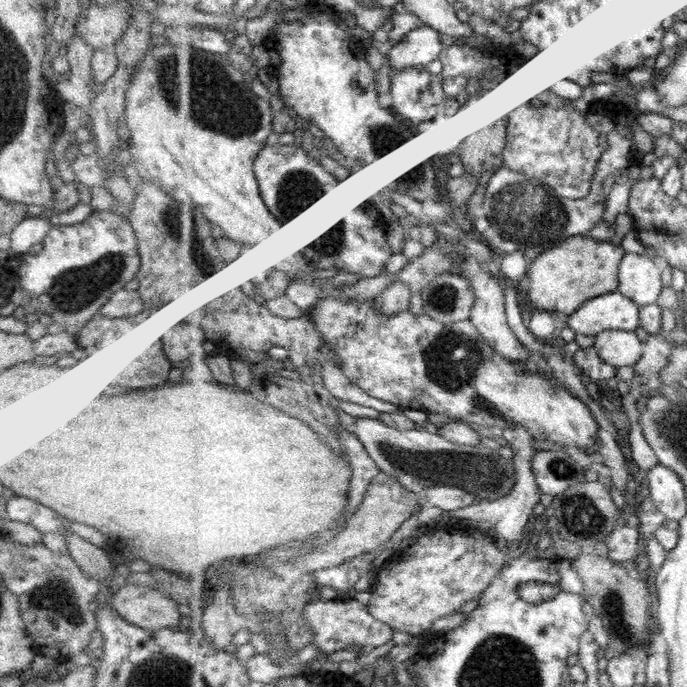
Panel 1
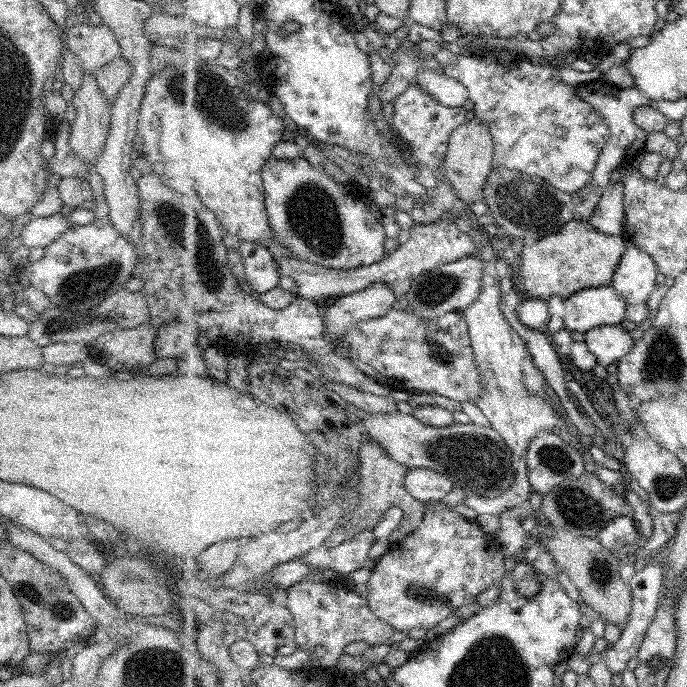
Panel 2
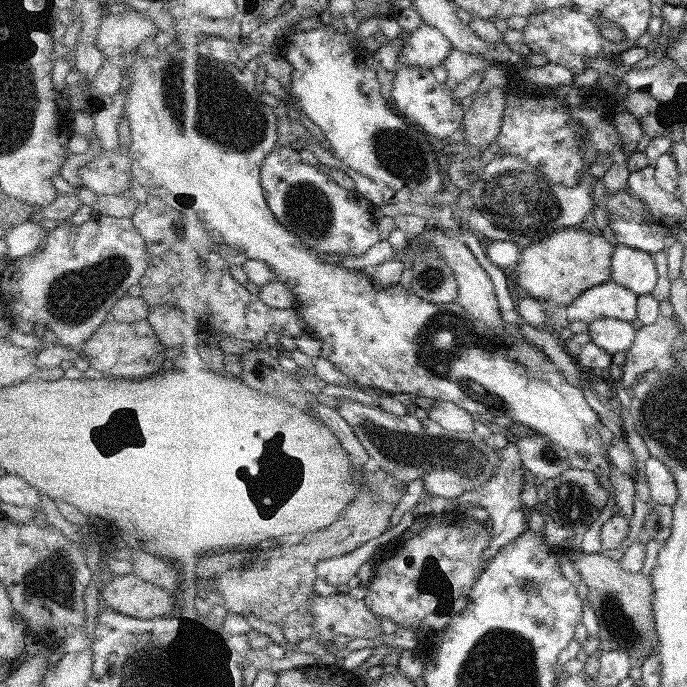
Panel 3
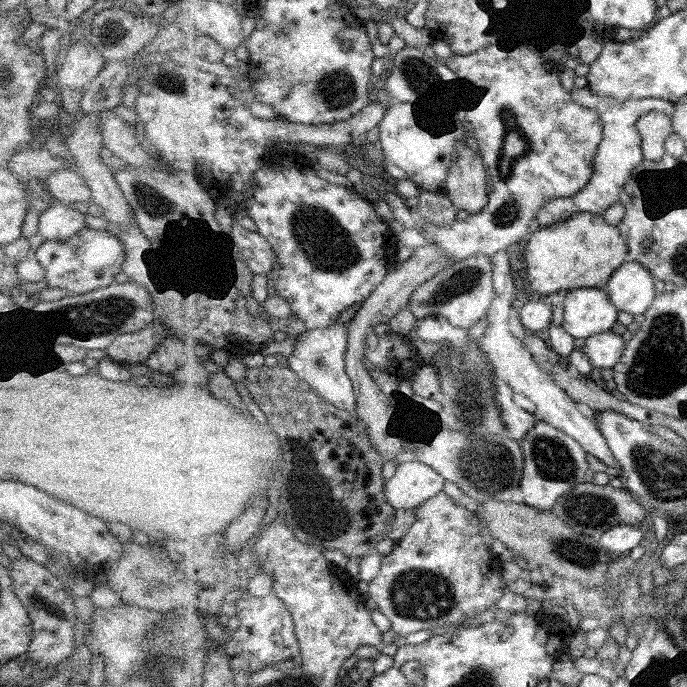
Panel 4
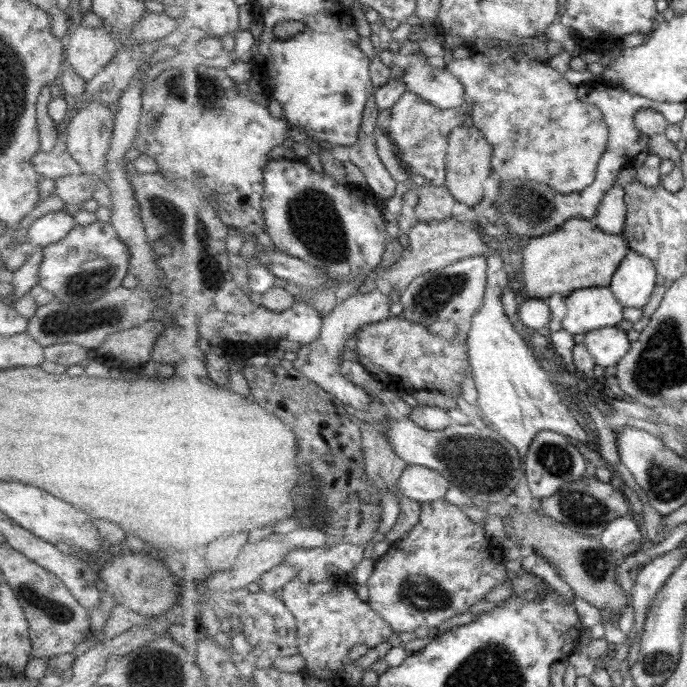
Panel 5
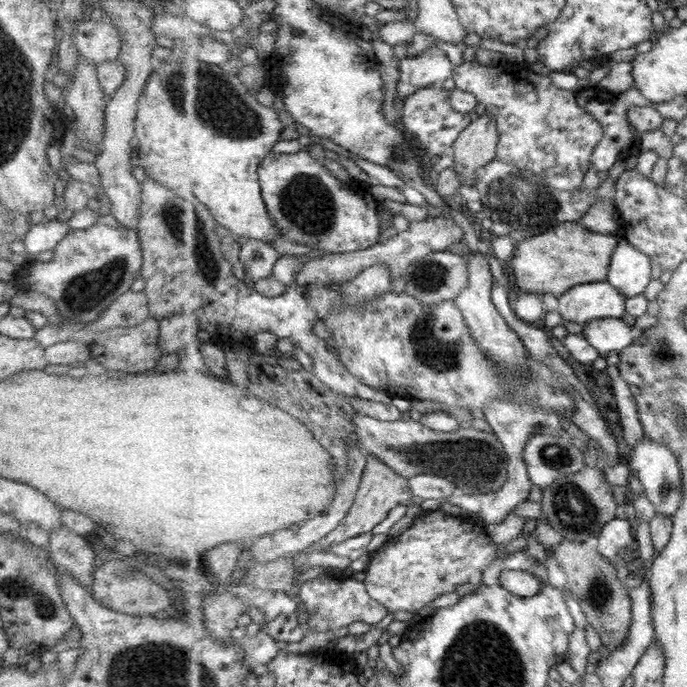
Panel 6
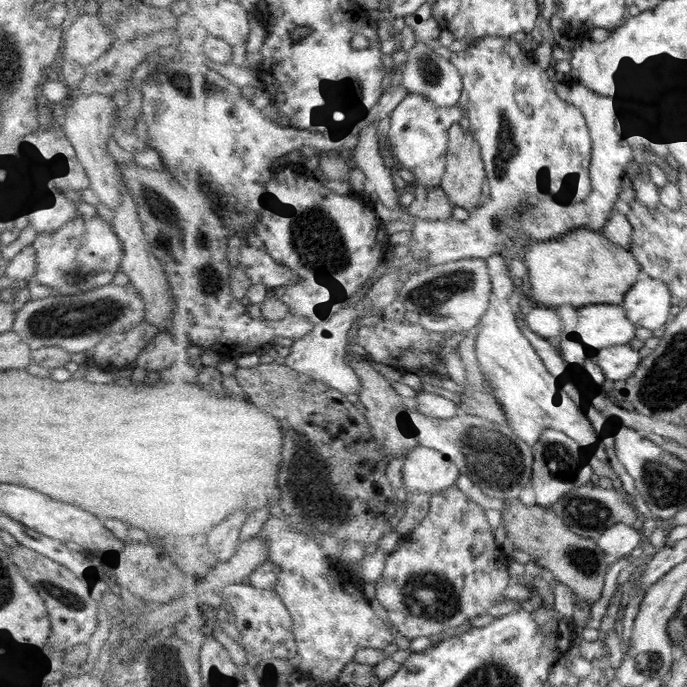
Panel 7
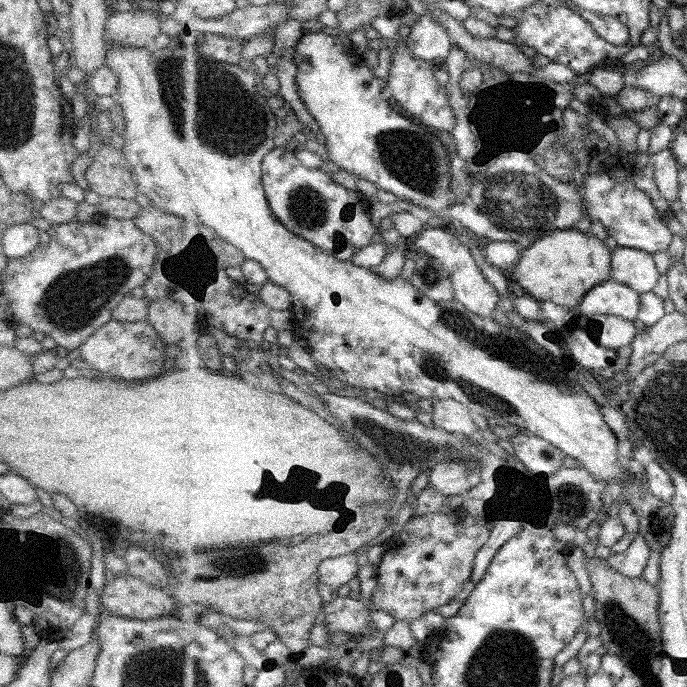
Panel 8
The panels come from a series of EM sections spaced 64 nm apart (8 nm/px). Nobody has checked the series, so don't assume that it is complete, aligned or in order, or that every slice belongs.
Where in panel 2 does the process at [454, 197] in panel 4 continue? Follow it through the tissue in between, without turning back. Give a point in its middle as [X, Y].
[471, 156]

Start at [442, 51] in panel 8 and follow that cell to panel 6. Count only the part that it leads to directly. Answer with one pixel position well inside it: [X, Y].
[432, 67]

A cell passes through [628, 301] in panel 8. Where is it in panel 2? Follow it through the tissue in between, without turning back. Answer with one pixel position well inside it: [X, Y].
[589, 309]

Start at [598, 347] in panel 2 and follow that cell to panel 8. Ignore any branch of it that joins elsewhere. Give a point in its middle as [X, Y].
[614, 332]

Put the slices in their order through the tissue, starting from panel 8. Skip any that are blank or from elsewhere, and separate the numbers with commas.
8, 3, 1, 6, 2, 5, 7, 4

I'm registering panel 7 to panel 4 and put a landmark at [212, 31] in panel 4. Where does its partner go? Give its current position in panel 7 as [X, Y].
[220, 32]

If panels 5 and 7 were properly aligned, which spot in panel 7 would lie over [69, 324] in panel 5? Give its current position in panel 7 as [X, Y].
[58, 324]

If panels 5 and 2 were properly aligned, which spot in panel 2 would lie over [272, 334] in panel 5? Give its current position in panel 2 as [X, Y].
[272, 334]

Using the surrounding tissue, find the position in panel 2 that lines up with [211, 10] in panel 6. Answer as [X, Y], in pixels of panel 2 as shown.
[210, 7]

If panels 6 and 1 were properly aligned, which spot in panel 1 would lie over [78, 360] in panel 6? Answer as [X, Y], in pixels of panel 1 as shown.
[68, 350]

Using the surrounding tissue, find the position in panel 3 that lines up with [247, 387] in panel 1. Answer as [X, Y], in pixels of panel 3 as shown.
[240, 377]

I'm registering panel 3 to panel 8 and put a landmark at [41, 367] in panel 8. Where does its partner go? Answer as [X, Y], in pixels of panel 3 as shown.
[41, 367]

